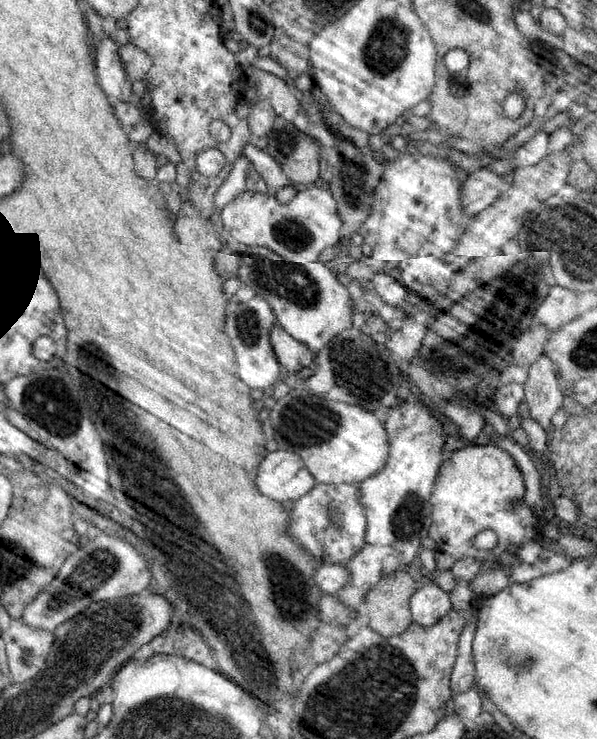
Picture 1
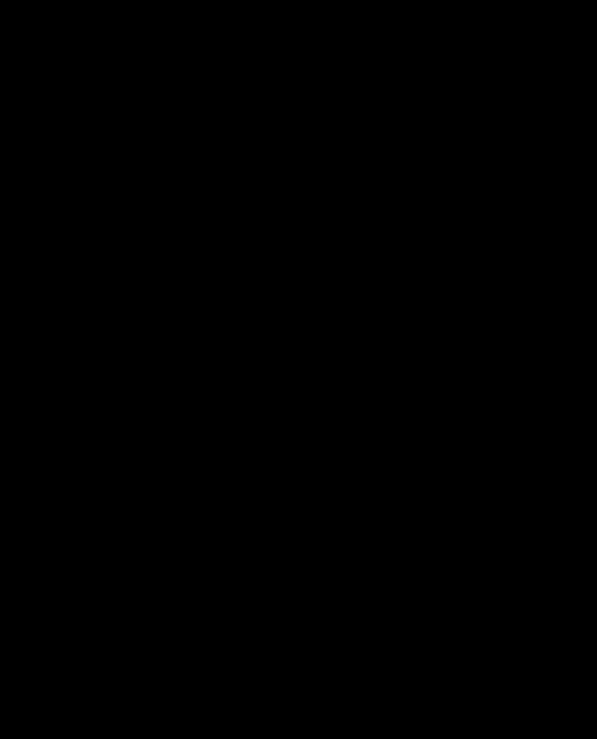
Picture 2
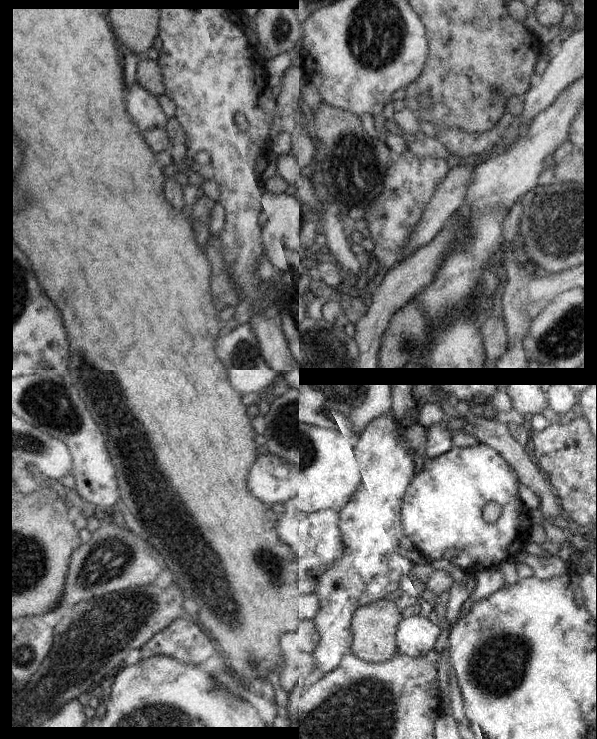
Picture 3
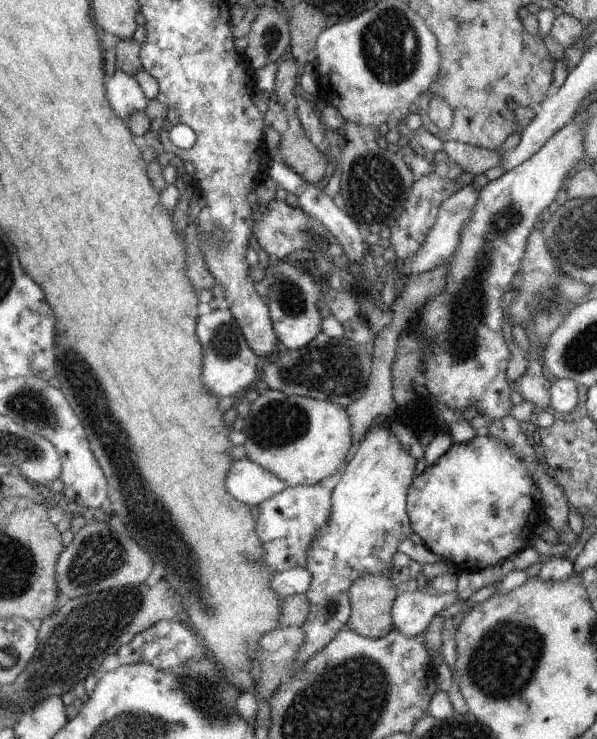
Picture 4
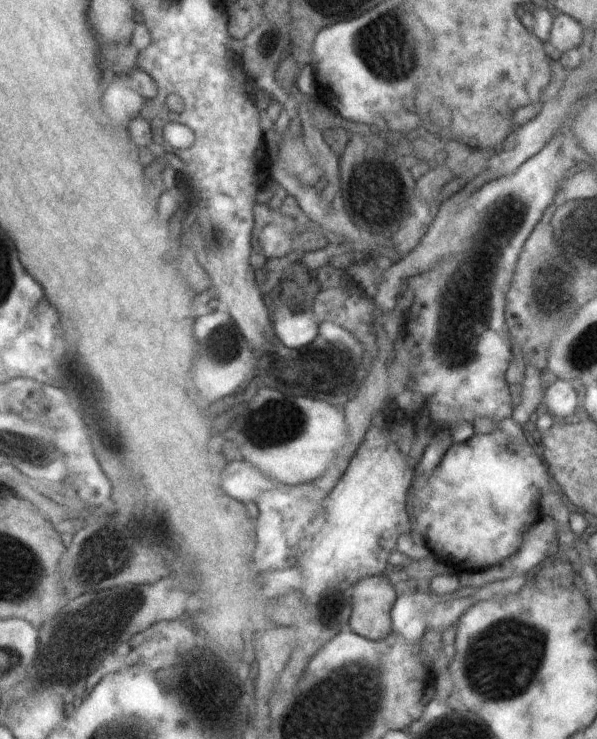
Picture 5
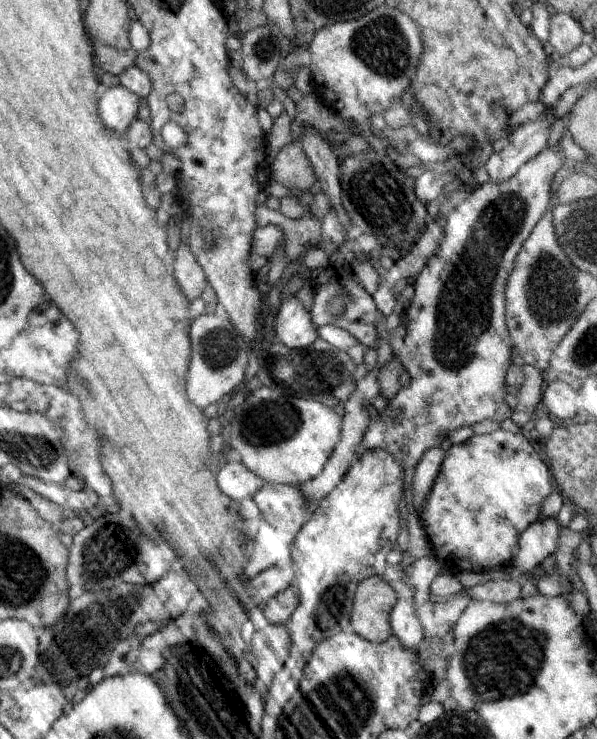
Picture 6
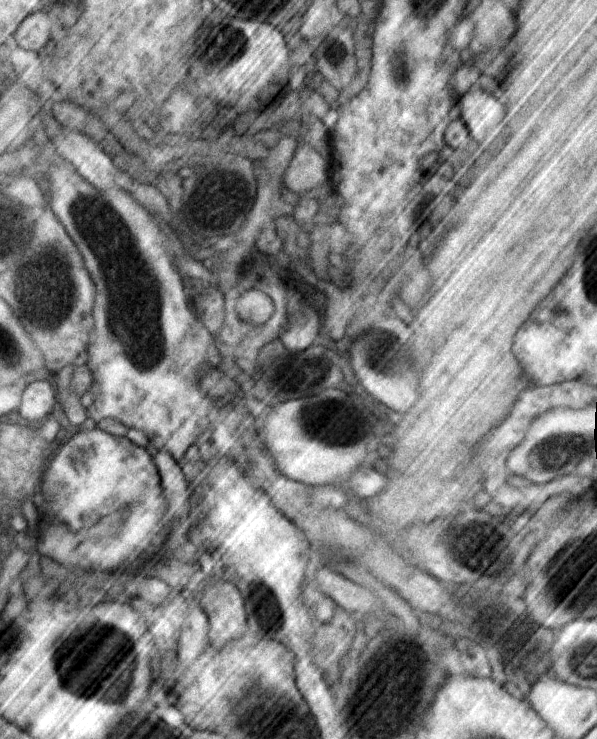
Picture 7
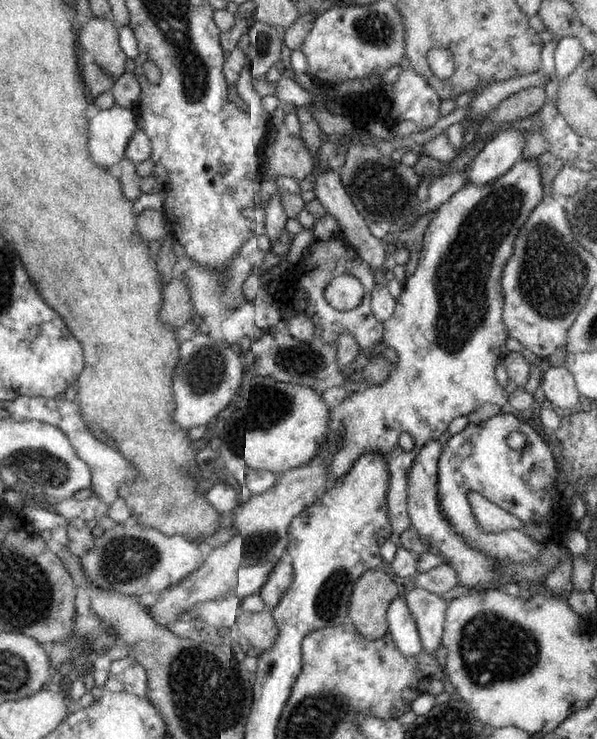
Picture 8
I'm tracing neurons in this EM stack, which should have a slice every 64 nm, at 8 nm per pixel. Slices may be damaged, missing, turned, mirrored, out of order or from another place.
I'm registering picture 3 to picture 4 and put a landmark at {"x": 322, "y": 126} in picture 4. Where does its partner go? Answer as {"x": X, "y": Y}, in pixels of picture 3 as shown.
{"x": 304, "y": 112}

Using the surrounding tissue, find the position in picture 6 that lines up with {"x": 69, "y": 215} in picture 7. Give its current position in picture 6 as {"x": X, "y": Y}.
{"x": 527, "y": 215}

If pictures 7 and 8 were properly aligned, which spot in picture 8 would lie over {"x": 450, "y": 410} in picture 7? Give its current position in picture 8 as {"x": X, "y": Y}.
{"x": 145, "y": 424}

